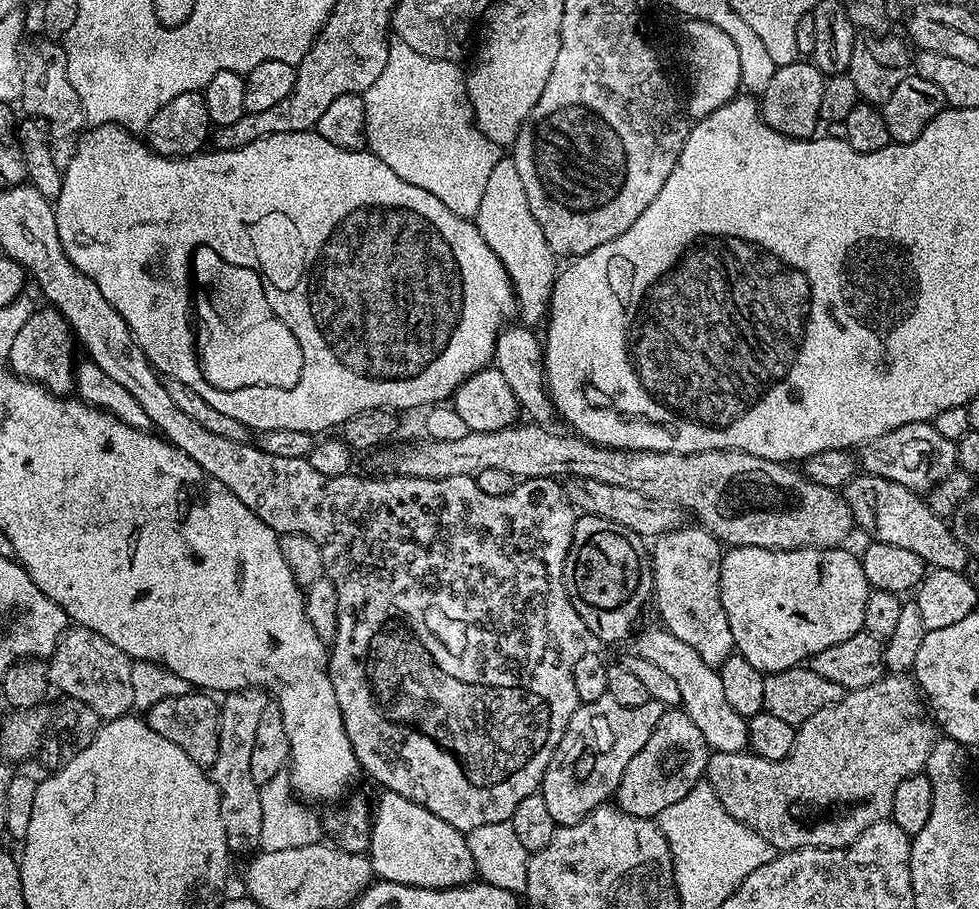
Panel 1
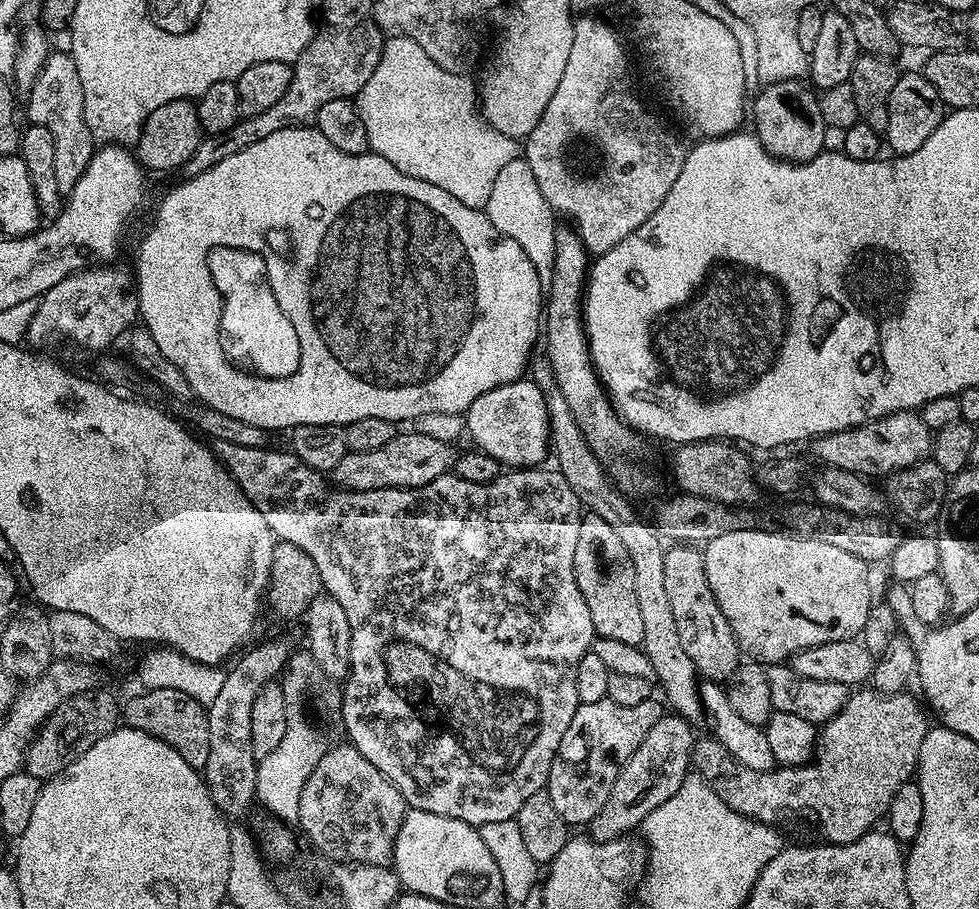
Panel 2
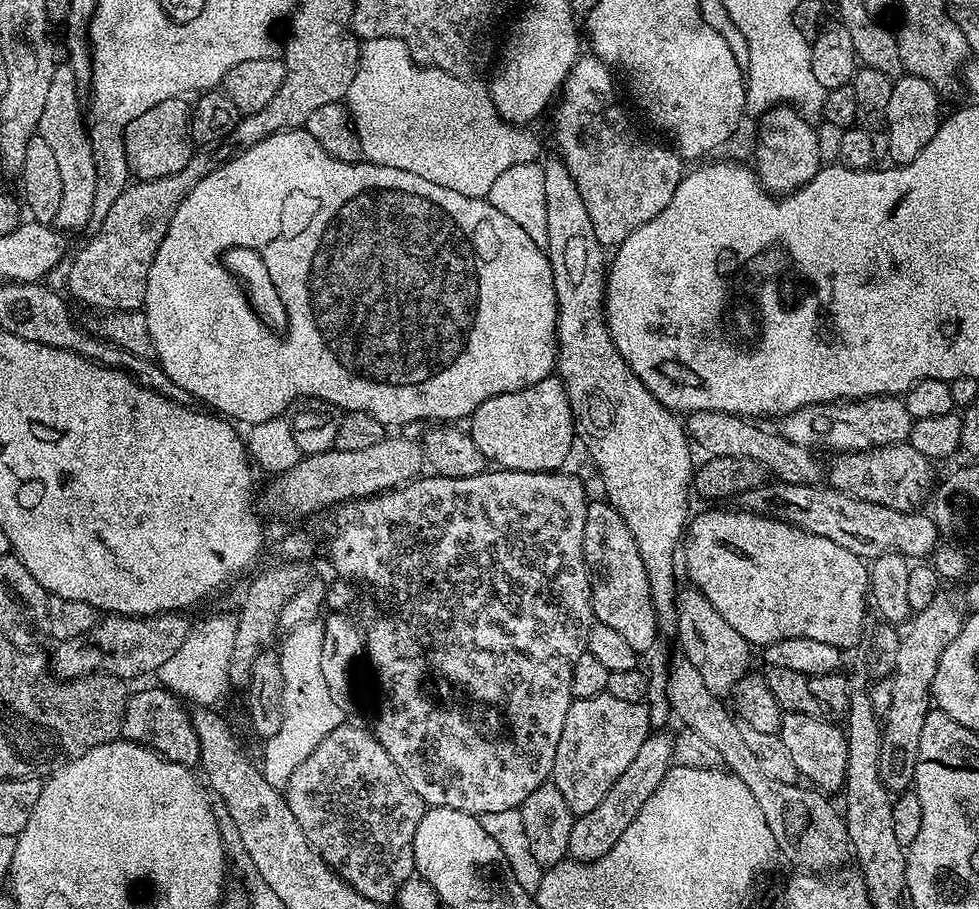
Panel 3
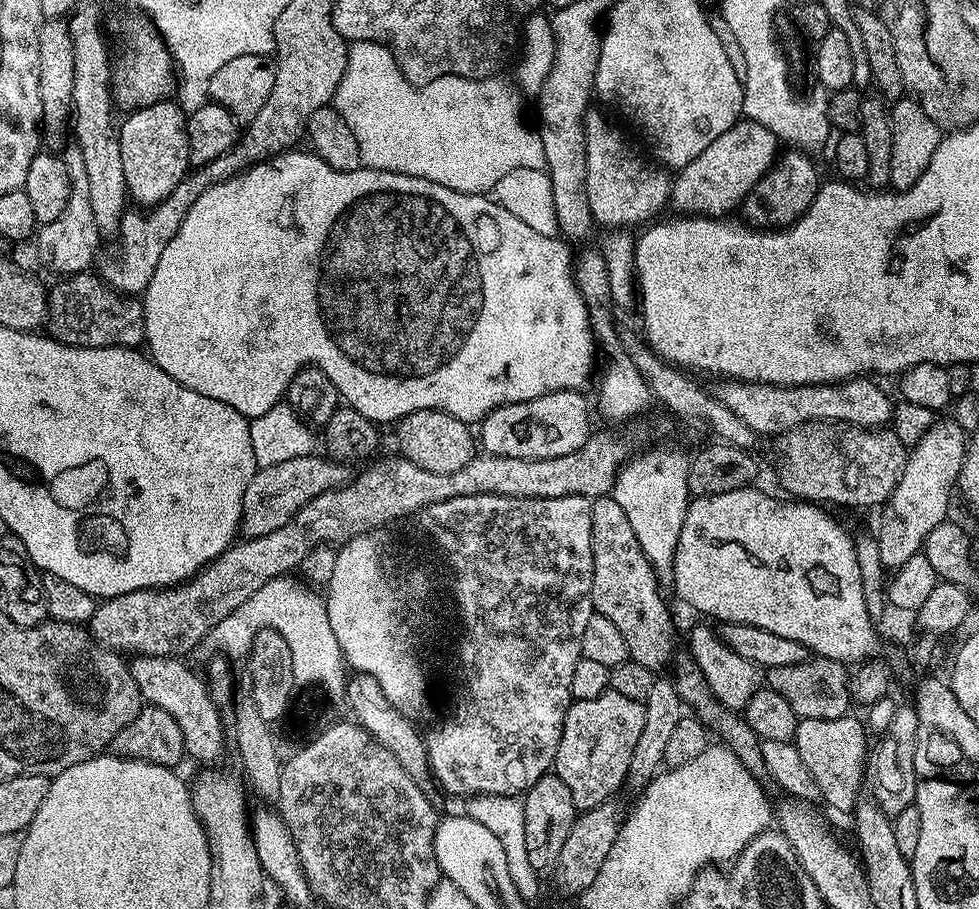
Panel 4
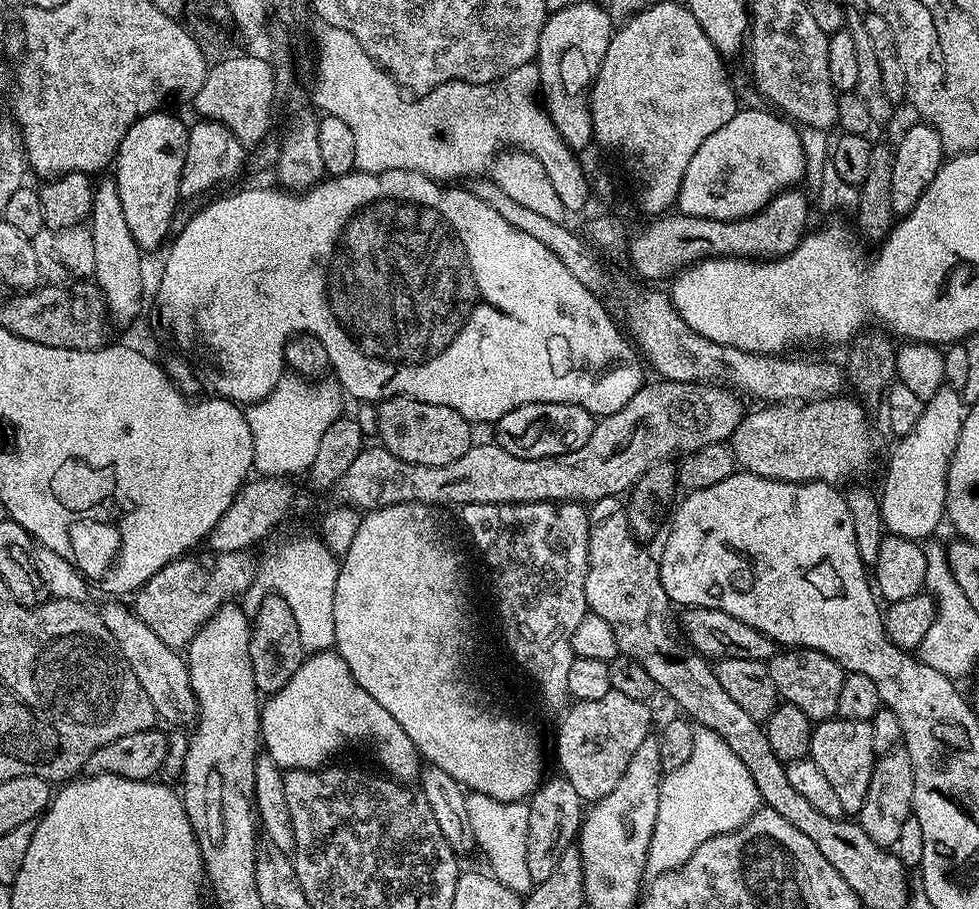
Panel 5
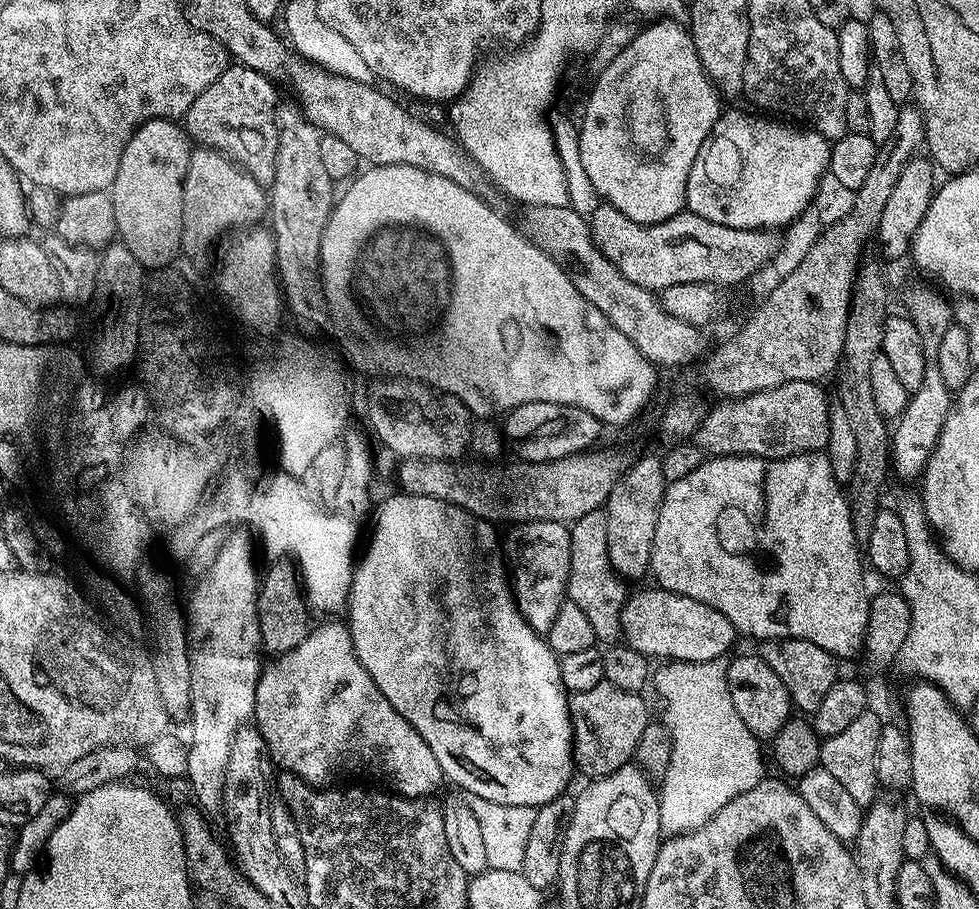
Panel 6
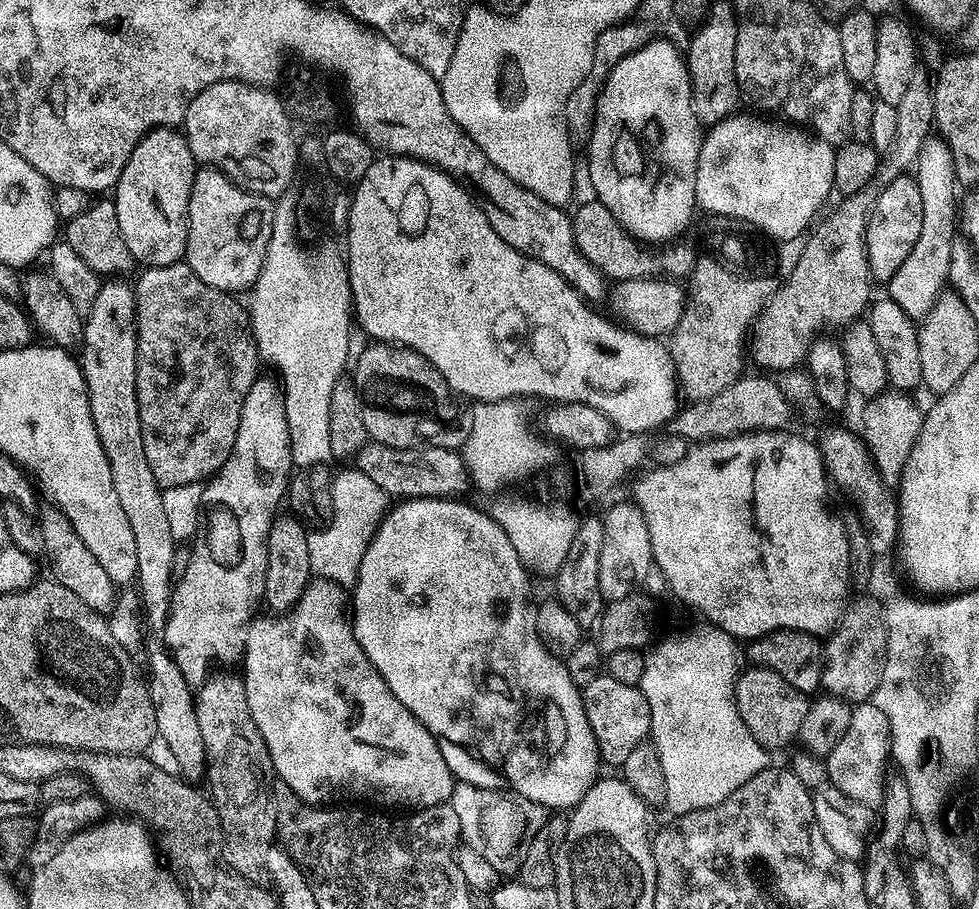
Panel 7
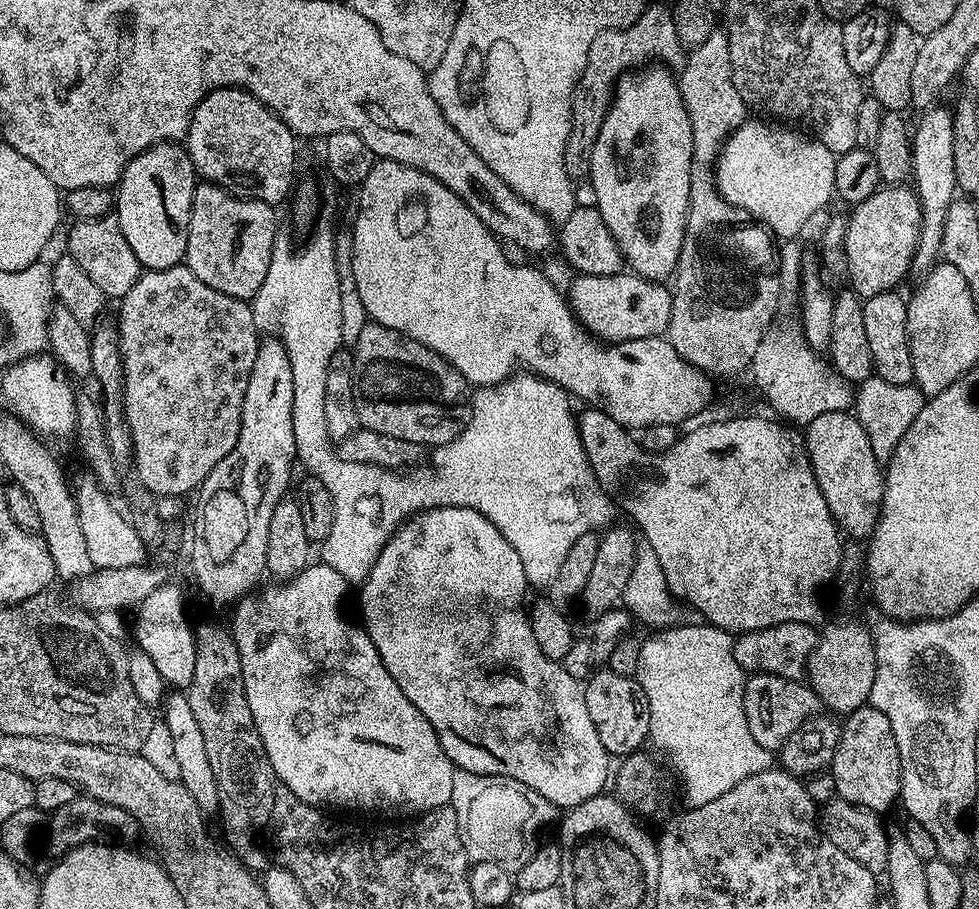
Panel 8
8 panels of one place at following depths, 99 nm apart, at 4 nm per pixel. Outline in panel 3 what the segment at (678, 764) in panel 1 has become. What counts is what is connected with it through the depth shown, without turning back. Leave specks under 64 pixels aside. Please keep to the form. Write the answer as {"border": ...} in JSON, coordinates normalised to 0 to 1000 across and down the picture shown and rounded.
{"border":[[[678,803],[667,804],[660,812],[660,816],[656,816],[652,834],[648,834],[648,838],[644,838],[639,847],[635,847],[631,860],[627,860],[627,865],[619,869],[619,878],[615,878],[615,882],[611,882],[607,891],[585,901],[580,942],[594,950],[604,950],[606,946],[618,942],[627,931],[627,926],[635,922],[639,909],[648,904],[652,891],[660,887],[660,878],[664,878],[664,873],[668,873],[672,865],[676,865],[676,856],[680,856],[682,846],[687,844],[687,840],[686,810]]]}

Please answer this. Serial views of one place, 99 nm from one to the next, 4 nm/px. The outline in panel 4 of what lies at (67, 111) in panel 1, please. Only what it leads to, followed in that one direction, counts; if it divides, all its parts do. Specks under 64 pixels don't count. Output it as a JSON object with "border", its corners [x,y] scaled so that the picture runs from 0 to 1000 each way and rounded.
{"border":[[[74,156],[63,175],[67,183],[67,191],[72,191],[72,222],[67,222],[67,231],[55,240],[55,244],[40,248],[36,256],[37,277],[41,286],[53,299],[62,299],[62,305],[68,306],[79,299],[89,299],[95,293],[94,285],[102,273],[104,256],[100,253],[100,244],[96,244],[96,234],[92,228],[92,204],[88,197],[88,178],[84,174],[81,158]]]}

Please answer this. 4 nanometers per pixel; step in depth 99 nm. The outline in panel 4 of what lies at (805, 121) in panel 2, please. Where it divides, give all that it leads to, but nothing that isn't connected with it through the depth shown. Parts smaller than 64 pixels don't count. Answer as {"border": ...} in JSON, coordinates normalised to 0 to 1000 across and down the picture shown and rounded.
{"border":[[[798,166],[791,182],[759,220],[759,241],[776,253],[796,253],[810,246],[831,222],[840,201],[838,189],[829,176],[832,175],[824,167]]]}

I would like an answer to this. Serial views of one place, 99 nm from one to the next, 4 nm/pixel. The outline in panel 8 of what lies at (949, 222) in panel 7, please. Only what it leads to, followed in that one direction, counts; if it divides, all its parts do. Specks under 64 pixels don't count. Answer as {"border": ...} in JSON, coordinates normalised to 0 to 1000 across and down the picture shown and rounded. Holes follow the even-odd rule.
{"border":[[[960,114],[945,120],[936,143],[931,149],[932,156],[932,200],[940,219],[939,266],[932,285],[931,296],[943,301],[959,287],[962,262],[965,257],[966,234],[970,222],[977,218],[977,193],[974,191],[974,163],[977,135],[973,124]],[[935,200],[935,201],[934,201]]]}

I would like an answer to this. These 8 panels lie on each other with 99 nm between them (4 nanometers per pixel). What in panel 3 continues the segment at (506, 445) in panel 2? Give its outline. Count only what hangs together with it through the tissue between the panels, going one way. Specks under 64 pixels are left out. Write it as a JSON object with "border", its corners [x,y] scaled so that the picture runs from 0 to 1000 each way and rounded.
{"border":[[[568,411],[554,416],[554,420],[545,420],[545,425],[496,438],[496,442],[492,442],[488,451],[482,454],[480,465],[482,485],[488,495],[492,495],[495,507],[503,509],[504,506],[508,516],[521,519],[566,519],[575,516],[575,510],[584,497],[584,484],[586,488],[588,480],[588,466],[584,463],[580,435],[576,421]]]}

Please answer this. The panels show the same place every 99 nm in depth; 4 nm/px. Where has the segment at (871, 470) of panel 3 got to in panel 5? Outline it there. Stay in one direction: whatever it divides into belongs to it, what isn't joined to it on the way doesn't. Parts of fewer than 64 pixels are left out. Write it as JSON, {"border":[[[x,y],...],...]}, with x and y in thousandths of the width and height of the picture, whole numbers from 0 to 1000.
{"border":[[[864,436],[846,437],[840,440],[826,441],[824,444],[790,444],[781,446],[776,451],[765,452],[745,484],[744,490],[752,512],[757,518],[771,524],[784,525],[788,528],[844,529],[857,534],[866,528],[875,527],[889,513],[891,488],[887,477],[886,452],[877,441]]]}

